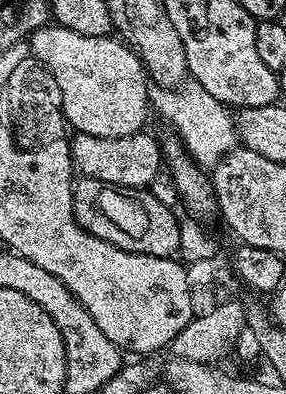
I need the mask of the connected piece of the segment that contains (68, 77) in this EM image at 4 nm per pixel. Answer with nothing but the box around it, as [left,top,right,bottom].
[28,22,152,138]

